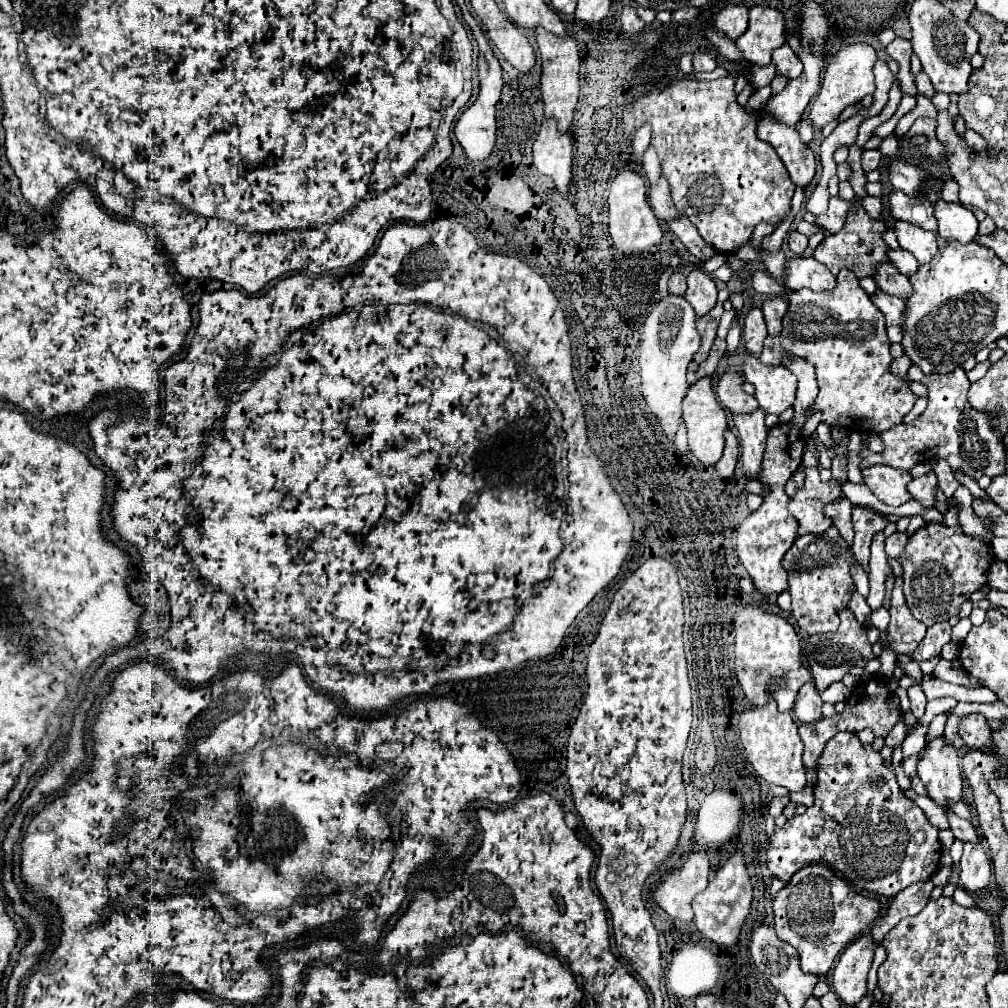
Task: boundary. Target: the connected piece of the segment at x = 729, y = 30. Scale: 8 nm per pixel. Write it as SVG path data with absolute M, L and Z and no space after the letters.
M729 5L721 9L715 19L715 29L725 33L731 41L737 41L747 29L747 11L743 5Z

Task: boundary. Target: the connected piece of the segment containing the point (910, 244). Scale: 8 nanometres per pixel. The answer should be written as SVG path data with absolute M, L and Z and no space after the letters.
M897 221L895 223L895 235L897 235L901 249L913 253L921 265L929 263L937 253L937 235L933 231L921 229L913 223Z

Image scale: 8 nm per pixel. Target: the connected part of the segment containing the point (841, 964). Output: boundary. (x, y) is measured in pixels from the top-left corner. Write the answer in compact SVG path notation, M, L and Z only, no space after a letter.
M861 935L853 941L833 969L833 991L843 1003L855 1006L867 995L867 973L873 961L875 941L871 935Z

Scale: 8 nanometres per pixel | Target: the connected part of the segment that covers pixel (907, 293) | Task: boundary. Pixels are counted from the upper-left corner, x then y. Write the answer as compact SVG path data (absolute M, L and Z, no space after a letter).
M881 265L877 267L877 273L875 273L875 281L879 285L879 289L887 295L895 295L895 297L901 297L901 299L907 299L913 295L913 285L909 283L909 279L905 275L901 275L895 265Z

